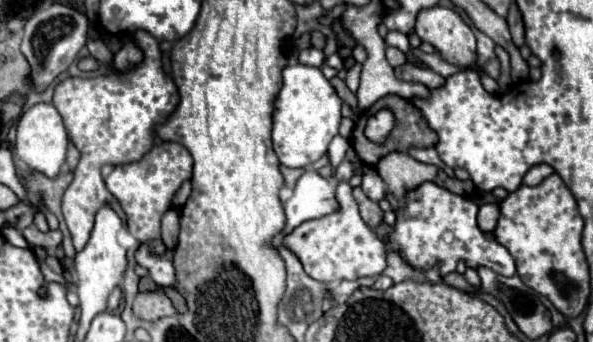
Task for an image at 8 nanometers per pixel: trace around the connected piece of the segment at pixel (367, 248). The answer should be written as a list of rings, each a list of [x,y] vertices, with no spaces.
[[[339,182],[337,184],[337,202],[341,206],[339,212],[317,220],[307,220],[283,238],[283,246],[287,246],[301,260],[305,274],[317,282],[333,284],[341,280],[357,280],[361,276],[377,276],[385,270],[387,246],[361,220],[351,190],[353,188],[349,186],[349,182]]]

